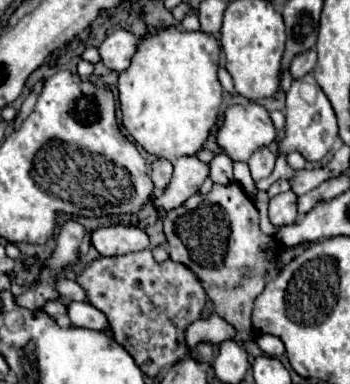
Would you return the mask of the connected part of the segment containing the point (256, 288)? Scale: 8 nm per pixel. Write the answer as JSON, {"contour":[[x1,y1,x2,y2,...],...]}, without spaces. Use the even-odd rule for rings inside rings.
{"contour":[[238,182,214,184,208,194,196,192,184,204,170,210,164,218,164,234,168,240,168,252,174,262,188,266,202,282,206,296,214,304,214,312,236,328,234,340,246,340,250,328,250,314,256,296,264,290,266,280,272,278,278,270,274,254,274,236,264,234,258,226,258,208,248,198]]}

